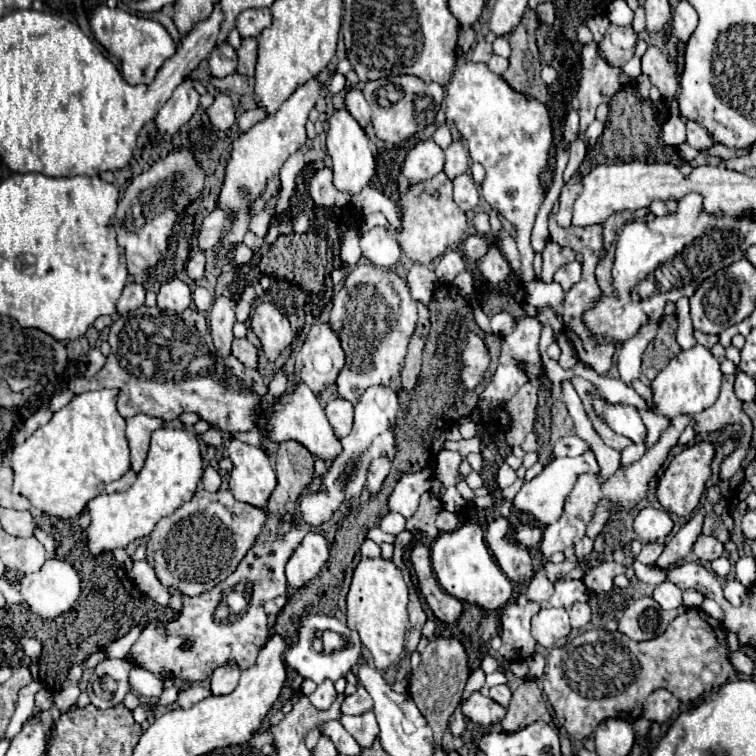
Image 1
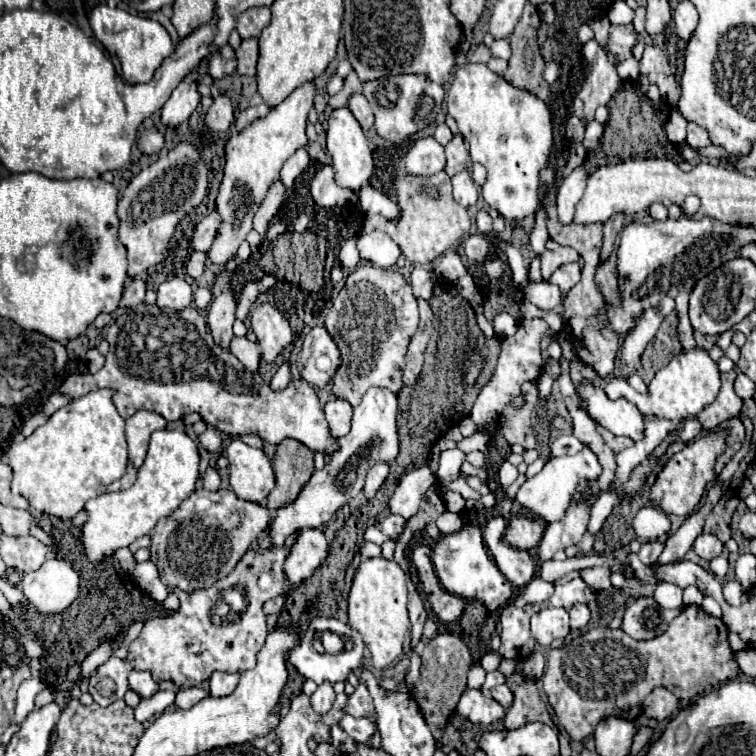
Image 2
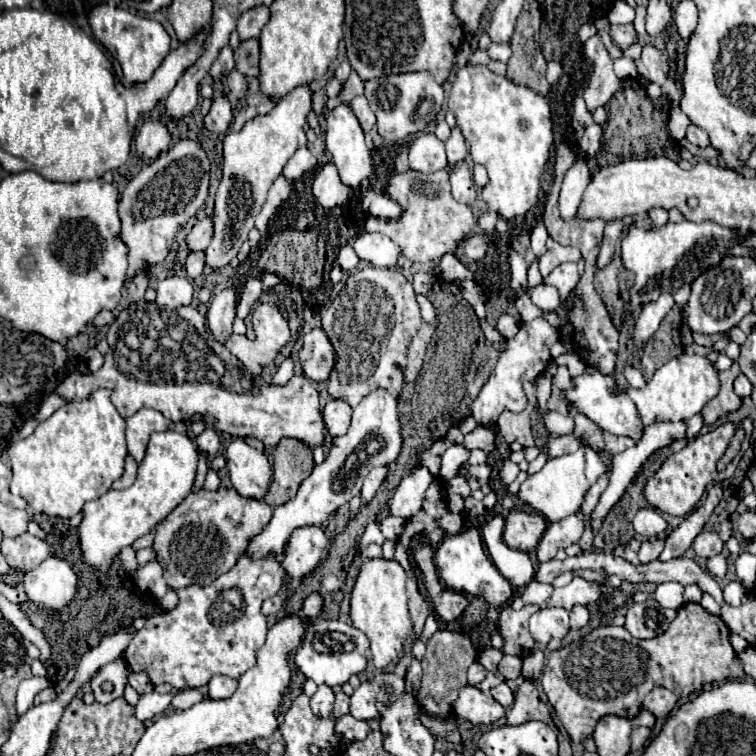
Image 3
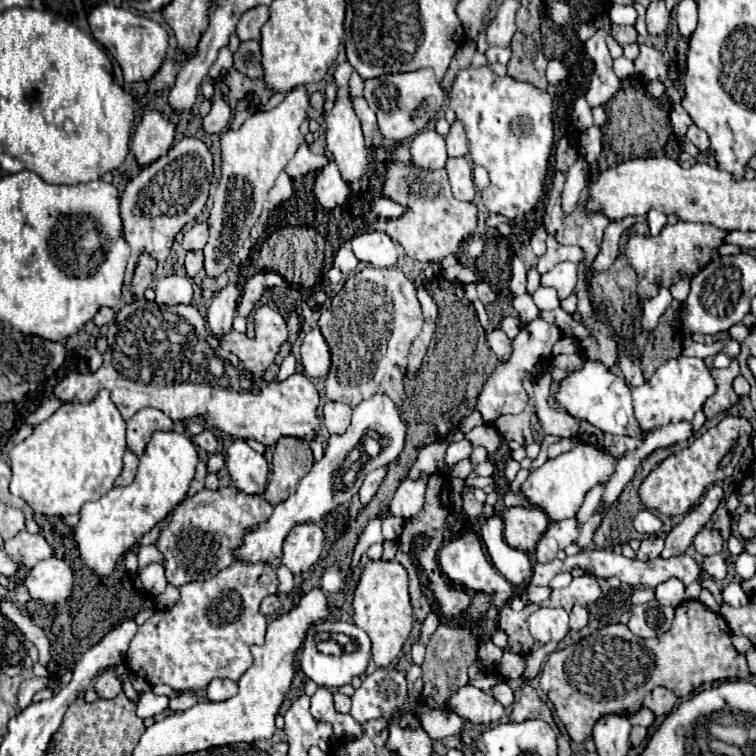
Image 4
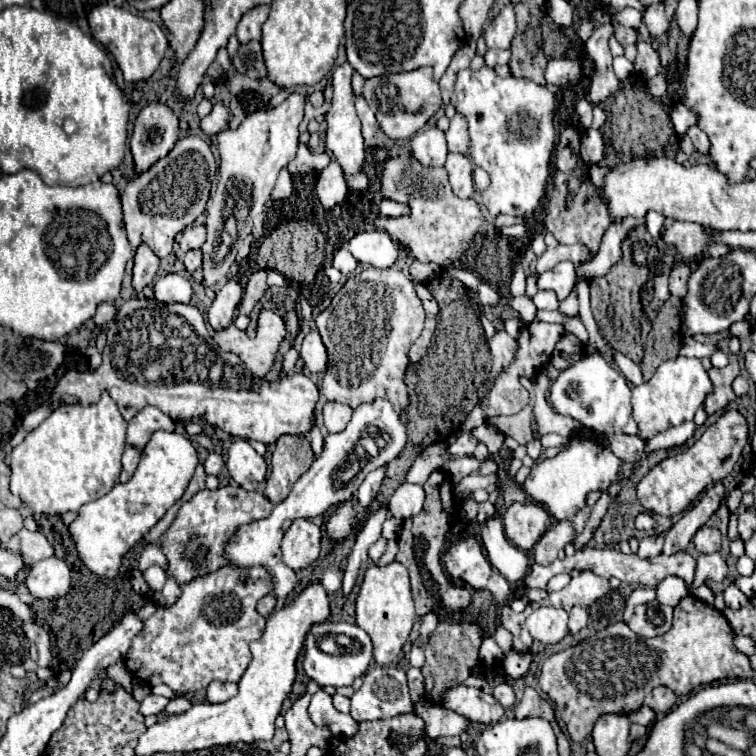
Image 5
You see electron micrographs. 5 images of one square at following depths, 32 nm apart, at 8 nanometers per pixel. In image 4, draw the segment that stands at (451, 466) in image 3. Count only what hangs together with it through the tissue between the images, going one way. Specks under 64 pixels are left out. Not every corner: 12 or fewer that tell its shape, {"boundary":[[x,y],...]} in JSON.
{"boundary":[[462,438],[446,450],[446,464],[452,466],[472,454],[472,444]]}

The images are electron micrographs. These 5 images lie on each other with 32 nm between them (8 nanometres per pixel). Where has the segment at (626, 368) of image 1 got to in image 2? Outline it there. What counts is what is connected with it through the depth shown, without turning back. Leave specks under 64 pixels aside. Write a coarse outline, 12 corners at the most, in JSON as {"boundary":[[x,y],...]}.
{"boundary":[[670,296],[648,308],[622,346],[622,376],[638,372],[640,356],[674,310]]}

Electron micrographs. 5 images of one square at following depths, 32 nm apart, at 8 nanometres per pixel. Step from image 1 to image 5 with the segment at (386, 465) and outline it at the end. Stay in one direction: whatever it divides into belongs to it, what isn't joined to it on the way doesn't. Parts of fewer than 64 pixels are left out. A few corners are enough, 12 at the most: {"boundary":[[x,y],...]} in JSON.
{"boundary":[[372,470],[360,484],[356,498],[368,510],[382,486],[386,470]]}

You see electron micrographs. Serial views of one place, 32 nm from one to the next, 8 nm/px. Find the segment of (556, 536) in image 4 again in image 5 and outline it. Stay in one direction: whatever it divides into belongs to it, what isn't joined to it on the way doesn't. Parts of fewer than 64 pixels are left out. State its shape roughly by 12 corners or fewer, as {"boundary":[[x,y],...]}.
{"boundary":[[556,522],[534,546],[534,562],[548,566],[572,536]]}

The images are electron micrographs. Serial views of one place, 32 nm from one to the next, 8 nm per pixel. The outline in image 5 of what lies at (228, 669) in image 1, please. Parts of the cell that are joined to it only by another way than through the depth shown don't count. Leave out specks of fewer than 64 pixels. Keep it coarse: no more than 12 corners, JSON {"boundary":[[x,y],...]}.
{"boundary":[[210,682],[206,700],[222,704],[236,696],[237,684]]}

